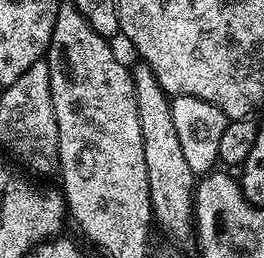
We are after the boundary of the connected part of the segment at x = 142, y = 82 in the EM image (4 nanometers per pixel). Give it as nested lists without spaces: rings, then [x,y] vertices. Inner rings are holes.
[[[138,61],[132,67],[133,87],[135,88],[135,108],[139,108],[139,132],[143,132],[143,156],[147,159],[147,184],[151,184],[151,208],[158,227],[162,226],[177,242],[192,239],[195,234],[193,224],[193,192],[195,175],[191,172],[187,160],[183,157],[183,148],[179,145],[179,136],[175,132],[175,120],[171,116],[171,98],[165,93],[159,80],[155,80],[155,72],[147,63]]]

